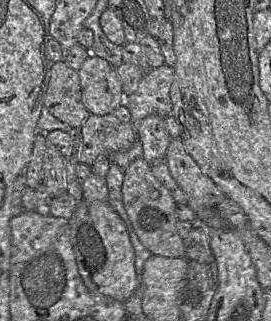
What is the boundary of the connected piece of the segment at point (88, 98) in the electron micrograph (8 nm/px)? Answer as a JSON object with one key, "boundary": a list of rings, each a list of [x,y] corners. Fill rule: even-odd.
{"boundary":[[[90,54],[78,74],[82,103],[90,114],[103,116],[125,103],[116,68],[105,59]]]}

